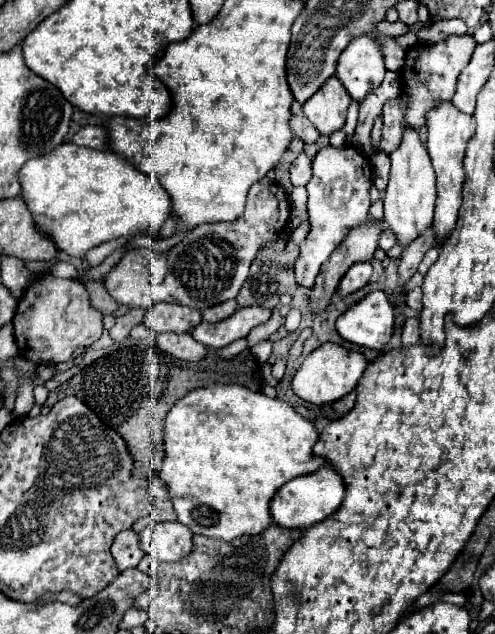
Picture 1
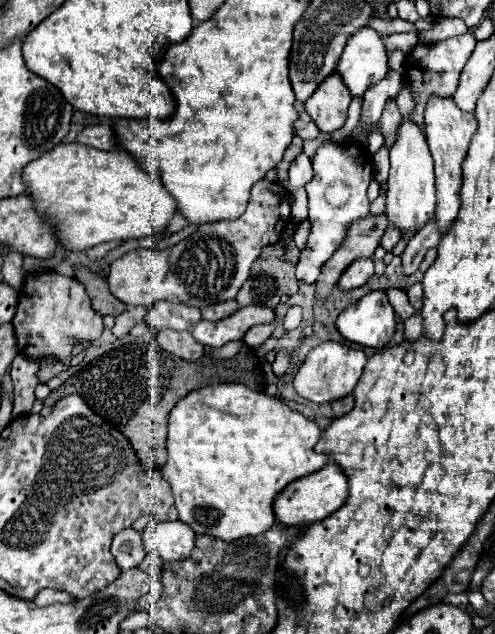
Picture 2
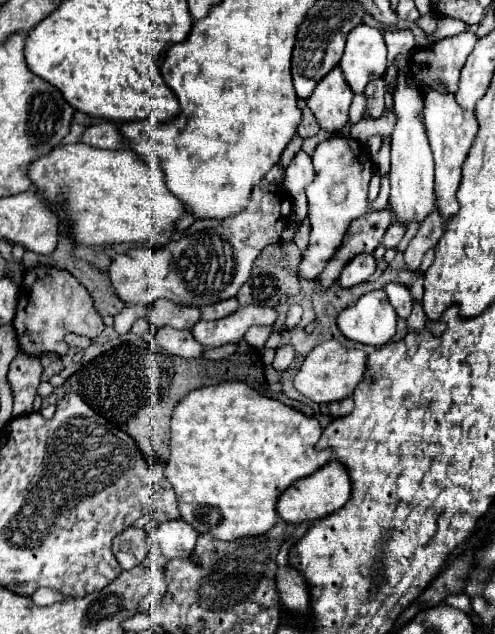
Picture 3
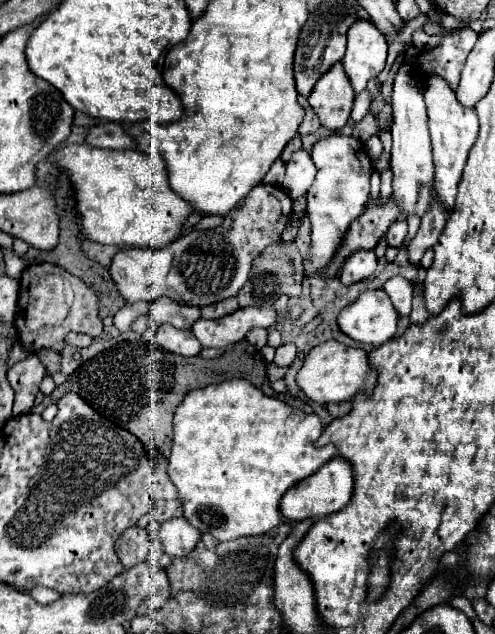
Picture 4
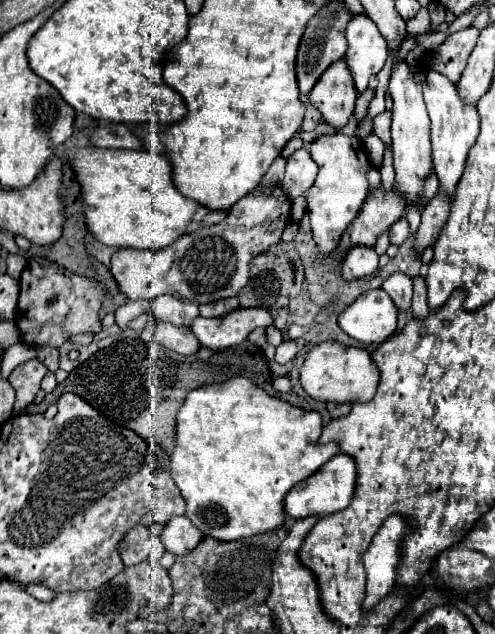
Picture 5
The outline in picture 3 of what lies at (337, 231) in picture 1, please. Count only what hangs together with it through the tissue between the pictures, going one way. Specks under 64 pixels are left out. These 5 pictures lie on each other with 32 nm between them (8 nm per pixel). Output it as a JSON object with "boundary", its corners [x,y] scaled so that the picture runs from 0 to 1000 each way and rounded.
{"boundary":[[[671,215],[642,227],[630,246],[638,278],[630,290],[622,290],[622,344],[626,344],[626,385],[610,401],[602,435],[614,442],[638,442],[655,423],[655,416],[675,404],[691,375],[711,347],[735,341],[747,328],[743,319],[743,287],[756,274],[747,246],[735,227],[723,224],[723,243],[715,243],[715,221],[695,215]]]}

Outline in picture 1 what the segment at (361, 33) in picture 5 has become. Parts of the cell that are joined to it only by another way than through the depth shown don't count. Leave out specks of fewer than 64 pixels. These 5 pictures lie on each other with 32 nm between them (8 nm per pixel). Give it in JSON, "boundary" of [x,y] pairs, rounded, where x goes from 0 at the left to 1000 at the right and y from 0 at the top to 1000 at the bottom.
{"boundary":[[[752,57],[711,63],[711,69],[691,82],[679,107],[679,123],[719,161],[735,161],[735,155],[768,136],[776,117],[776,91]]]}

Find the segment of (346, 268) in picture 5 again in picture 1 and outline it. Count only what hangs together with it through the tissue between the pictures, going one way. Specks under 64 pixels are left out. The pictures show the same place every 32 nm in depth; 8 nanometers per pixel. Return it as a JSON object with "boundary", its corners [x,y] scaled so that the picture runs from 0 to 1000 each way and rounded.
{"boundary":[[[727,413],[727,416],[715,416],[699,432],[695,438],[687,442],[687,451],[683,451],[683,464],[691,470],[703,470],[711,464],[719,464],[723,457],[731,457],[743,442],[752,435],[752,420],[747,413]]]}

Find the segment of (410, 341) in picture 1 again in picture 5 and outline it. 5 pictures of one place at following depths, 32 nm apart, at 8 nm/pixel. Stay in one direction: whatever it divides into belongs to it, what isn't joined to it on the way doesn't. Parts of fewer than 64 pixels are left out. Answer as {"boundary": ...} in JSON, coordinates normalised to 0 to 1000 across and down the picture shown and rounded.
{"boundary":[[[840,435],[836,438],[836,470],[832,470],[832,502],[861,502],[869,495],[865,479],[861,479],[861,448],[857,438]]]}

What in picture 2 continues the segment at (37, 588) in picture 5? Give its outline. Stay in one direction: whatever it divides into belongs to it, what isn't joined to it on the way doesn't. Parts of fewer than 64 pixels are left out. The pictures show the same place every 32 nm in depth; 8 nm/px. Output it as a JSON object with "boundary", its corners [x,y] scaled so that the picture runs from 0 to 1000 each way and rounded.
{"boundary":[[[85,931],[85,934],[73,940],[73,946],[69,946],[69,953],[73,953],[73,956],[97,956],[97,953],[105,953],[105,950],[154,950],[154,943],[149,943],[149,940],[141,940],[137,934]]]}

